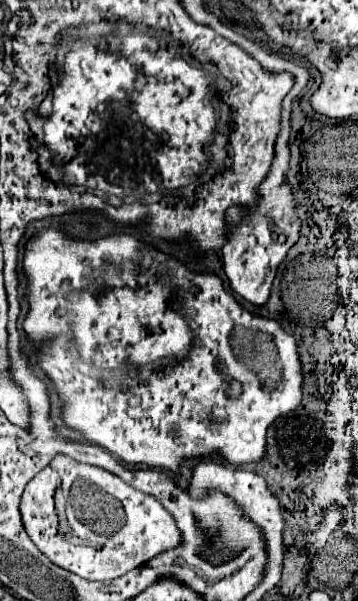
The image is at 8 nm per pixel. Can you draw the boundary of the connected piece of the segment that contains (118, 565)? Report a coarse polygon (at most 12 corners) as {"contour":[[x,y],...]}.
{"contour":[[56,454],[20,512],[40,552],[120,578],[182,542],[154,496]]}

